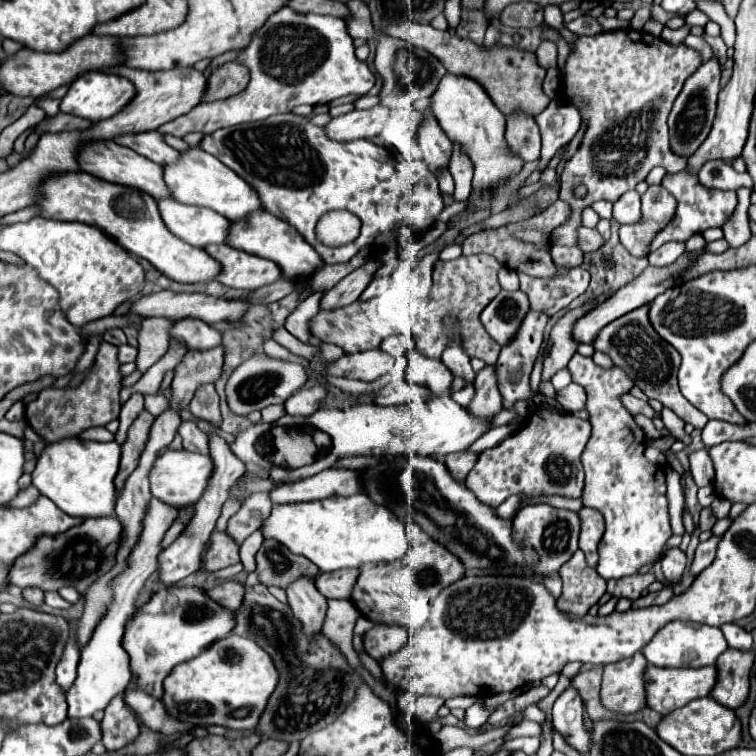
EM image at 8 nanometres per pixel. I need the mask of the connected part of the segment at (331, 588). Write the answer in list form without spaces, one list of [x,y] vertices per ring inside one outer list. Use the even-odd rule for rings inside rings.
[[[338,569],[332,573],[320,573],[314,583],[326,599],[348,599],[354,579],[356,569]]]

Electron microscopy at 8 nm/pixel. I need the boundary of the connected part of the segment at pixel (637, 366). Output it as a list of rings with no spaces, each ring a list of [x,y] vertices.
[[[650,303],[618,317],[616,321],[606,325],[598,333],[592,345],[594,349],[606,353],[616,367],[624,369],[626,375],[646,393],[648,399],[658,399],[664,407],[672,409],[686,423],[692,423],[696,429],[704,429],[704,425],[708,423],[708,417],[704,417],[704,413],[700,413],[694,405],[688,405],[688,401],[684,401],[684,395],[680,393],[680,387],[678,387],[680,353],[672,349],[672,345],[656,333],[656,329],[652,327],[648,319],[648,309],[650,309]]]

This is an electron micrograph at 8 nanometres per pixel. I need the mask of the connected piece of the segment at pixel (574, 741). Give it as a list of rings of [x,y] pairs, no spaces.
[[[568,685],[554,701],[552,723],[572,747],[582,753],[588,753],[588,733],[582,723],[582,699],[572,685]]]

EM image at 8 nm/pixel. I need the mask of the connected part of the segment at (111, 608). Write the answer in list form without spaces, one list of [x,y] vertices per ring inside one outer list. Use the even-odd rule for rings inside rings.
[[[156,497],[150,499],[150,503],[146,507],[146,513],[144,513],[144,519],[142,519],[142,533],[138,537],[138,543],[136,543],[136,547],[132,549],[132,553],[126,561],[126,569],[122,573],[118,573],[110,583],[112,599],[110,599],[102,619],[94,627],[94,633],[92,633],[90,641],[82,649],[82,657],[80,657],[80,663],[78,663],[78,679],[66,691],[68,717],[70,719],[92,717],[96,711],[106,709],[106,705],[118,693],[122,693],[124,685],[128,685],[128,681],[132,679],[132,671],[130,671],[130,663],[128,663],[130,659],[128,659],[128,653],[122,647],[124,629],[126,629],[126,623],[136,613],[136,607],[134,607],[136,597],[140,595],[148,577],[152,573],[156,573],[156,569],[158,569],[158,555],[162,553],[160,543],[162,543],[164,533],[168,531],[168,527],[176,519],[176,515],[178,515],[178,511],[172,505],[168,505],[168,503],[164,503]]]

